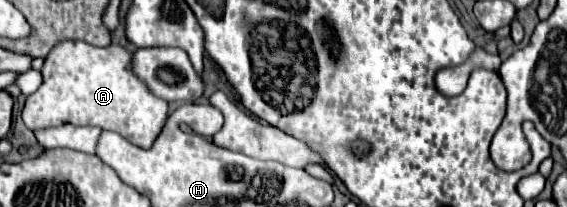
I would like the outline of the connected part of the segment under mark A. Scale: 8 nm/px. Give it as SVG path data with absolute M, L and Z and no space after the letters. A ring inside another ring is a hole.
M65 39L65 41L59 41L47 53L47 57L43 59L41 75L43 75L41 87L33 95L27 97L25 107L23 107L23 121L31 131L45 129L45 127L57 127L63 123L91 125L103 131L115 131L123 135L129 143L149 149L167 121L167 103L155 97L151 91L147 91L147 87L133 75L131 53L125 47L119 47L119 45L93 47L83 41Z

